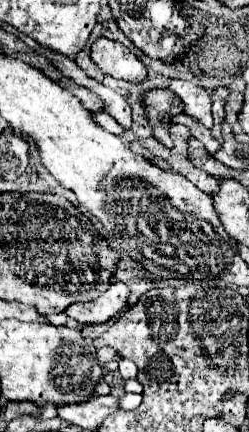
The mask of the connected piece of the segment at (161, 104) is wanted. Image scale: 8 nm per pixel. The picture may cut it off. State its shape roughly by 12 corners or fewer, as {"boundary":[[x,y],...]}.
{"boundary":[[168,89],[142,93],[154,137],[172,147],[168,123],[182,101]]}

